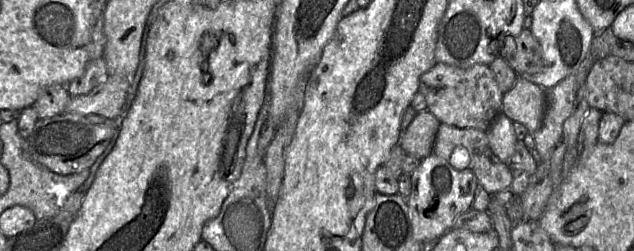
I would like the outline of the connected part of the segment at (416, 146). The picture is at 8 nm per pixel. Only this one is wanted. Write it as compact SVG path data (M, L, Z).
M428 110L418 112L399 137L399 146L407 155L423 159L433 153L439 120Z

